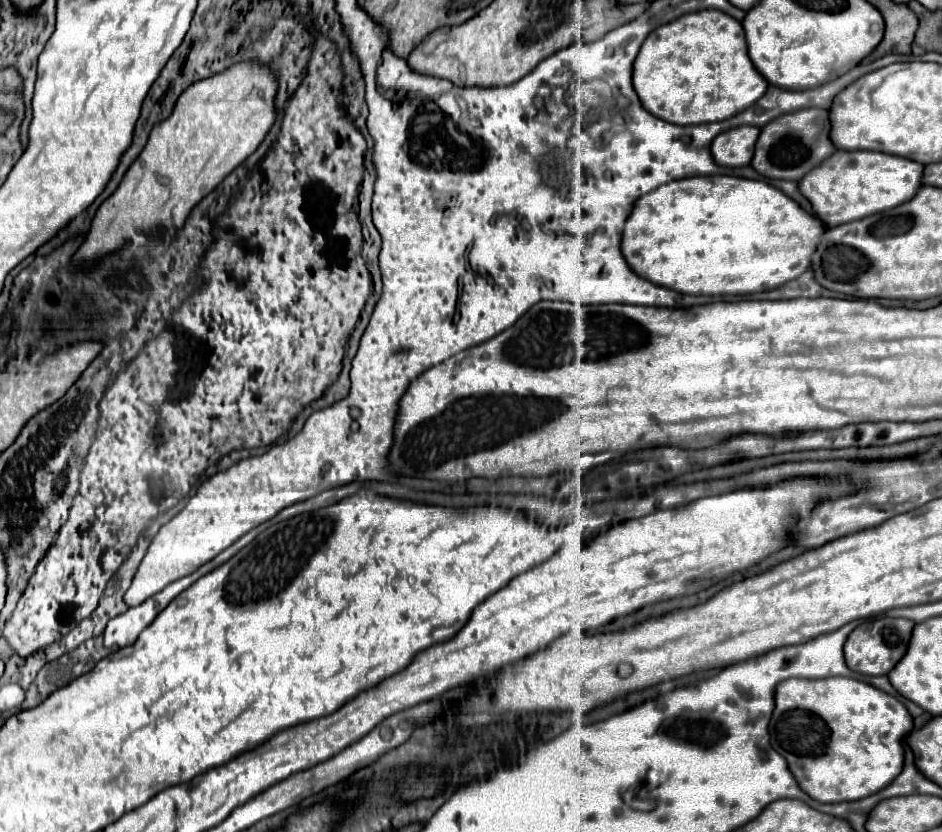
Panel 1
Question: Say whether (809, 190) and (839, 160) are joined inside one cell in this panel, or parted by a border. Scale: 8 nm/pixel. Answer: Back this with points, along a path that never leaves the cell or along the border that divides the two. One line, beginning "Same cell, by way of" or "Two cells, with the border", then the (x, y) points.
Same cell, by way of (806, 181), (832, 173)

